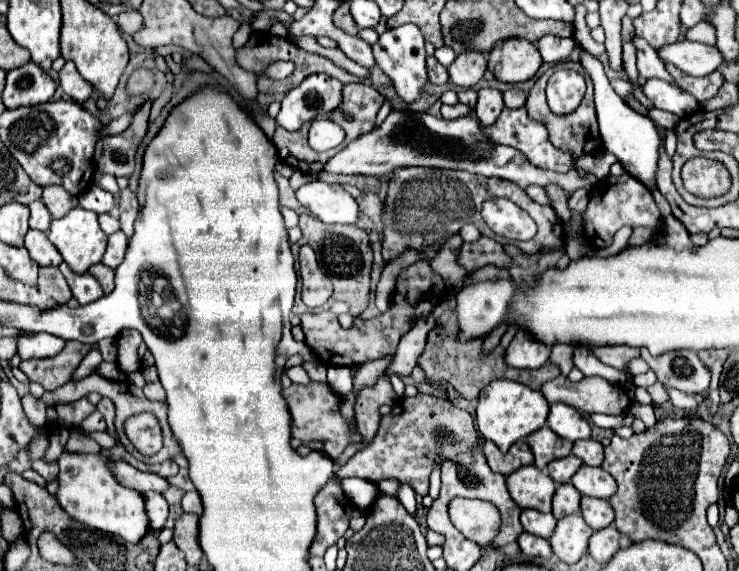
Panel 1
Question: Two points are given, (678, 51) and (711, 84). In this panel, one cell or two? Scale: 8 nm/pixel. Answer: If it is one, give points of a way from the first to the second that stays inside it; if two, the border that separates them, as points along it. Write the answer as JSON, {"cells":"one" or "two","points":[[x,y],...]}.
{"cells":"two","points":[[666,65],[668,63],[674,64],[685,74],[694,77],[707,76],[707,74],[718,70]]}

